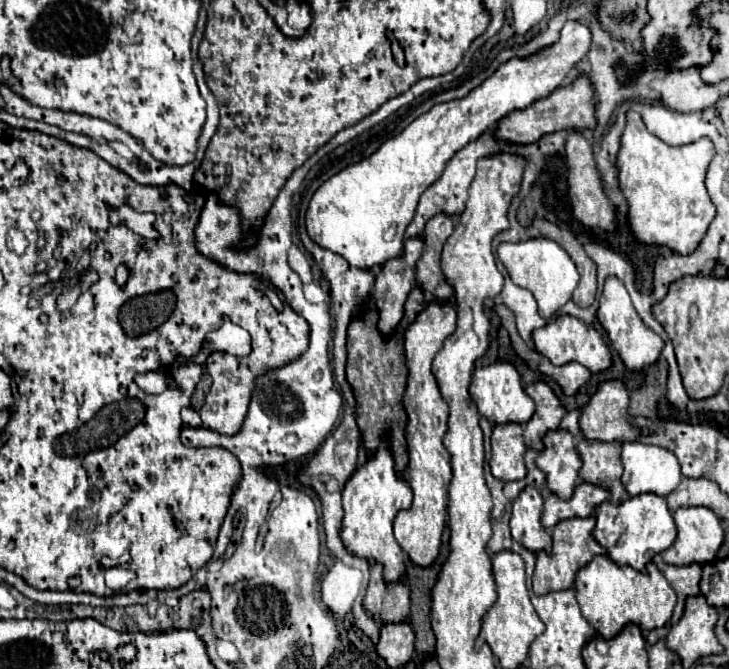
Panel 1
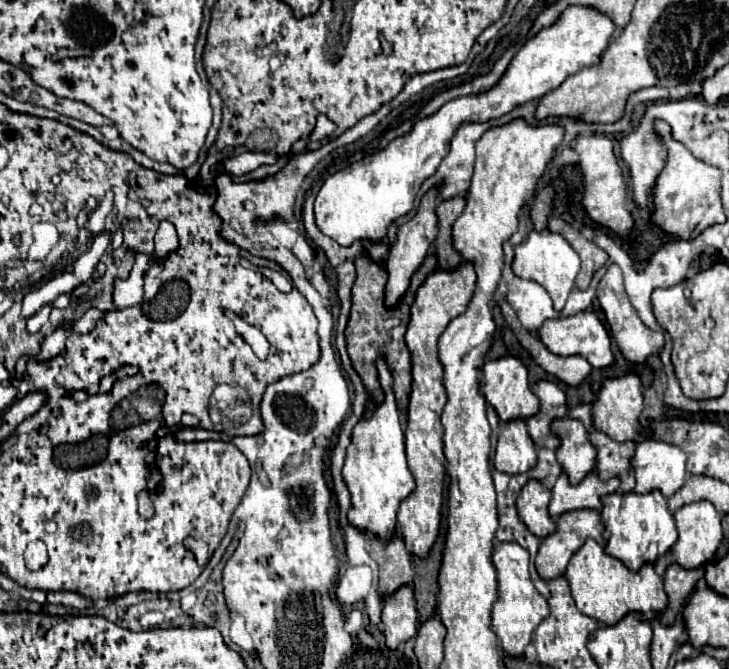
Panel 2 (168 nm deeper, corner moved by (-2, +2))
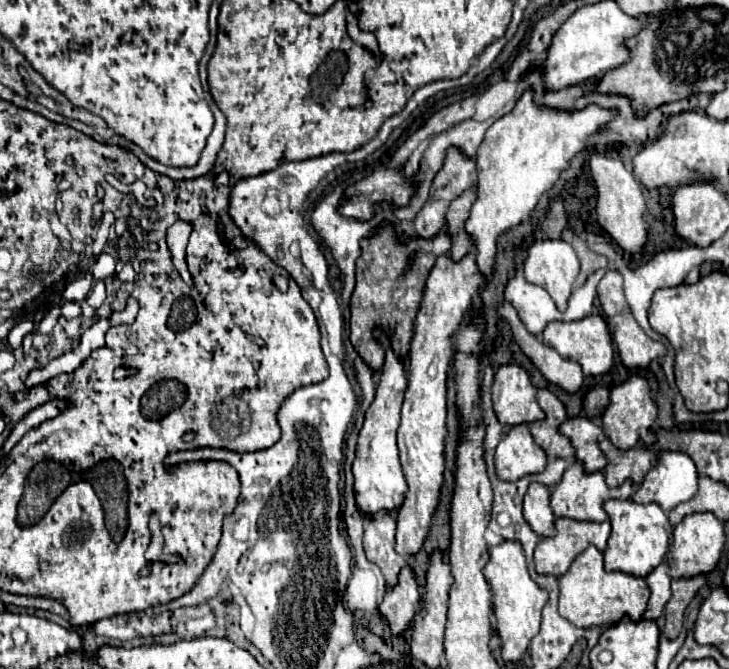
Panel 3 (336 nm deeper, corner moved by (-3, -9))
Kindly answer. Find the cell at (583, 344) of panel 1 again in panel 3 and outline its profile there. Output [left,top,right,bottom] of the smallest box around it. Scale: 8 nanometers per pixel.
[543,315,613,375]

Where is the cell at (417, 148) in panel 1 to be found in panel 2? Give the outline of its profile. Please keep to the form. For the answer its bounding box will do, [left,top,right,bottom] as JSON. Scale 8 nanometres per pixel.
[314,8,614,246]

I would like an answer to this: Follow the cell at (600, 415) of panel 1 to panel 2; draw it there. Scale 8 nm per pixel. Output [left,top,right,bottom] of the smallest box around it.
[592,374,644,442]

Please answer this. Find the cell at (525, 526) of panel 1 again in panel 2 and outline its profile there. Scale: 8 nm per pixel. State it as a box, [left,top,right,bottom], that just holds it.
[516,480,556,538]

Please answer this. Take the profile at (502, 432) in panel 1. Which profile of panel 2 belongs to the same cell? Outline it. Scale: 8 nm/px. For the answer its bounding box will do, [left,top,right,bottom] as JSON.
[494,420,536,474]

